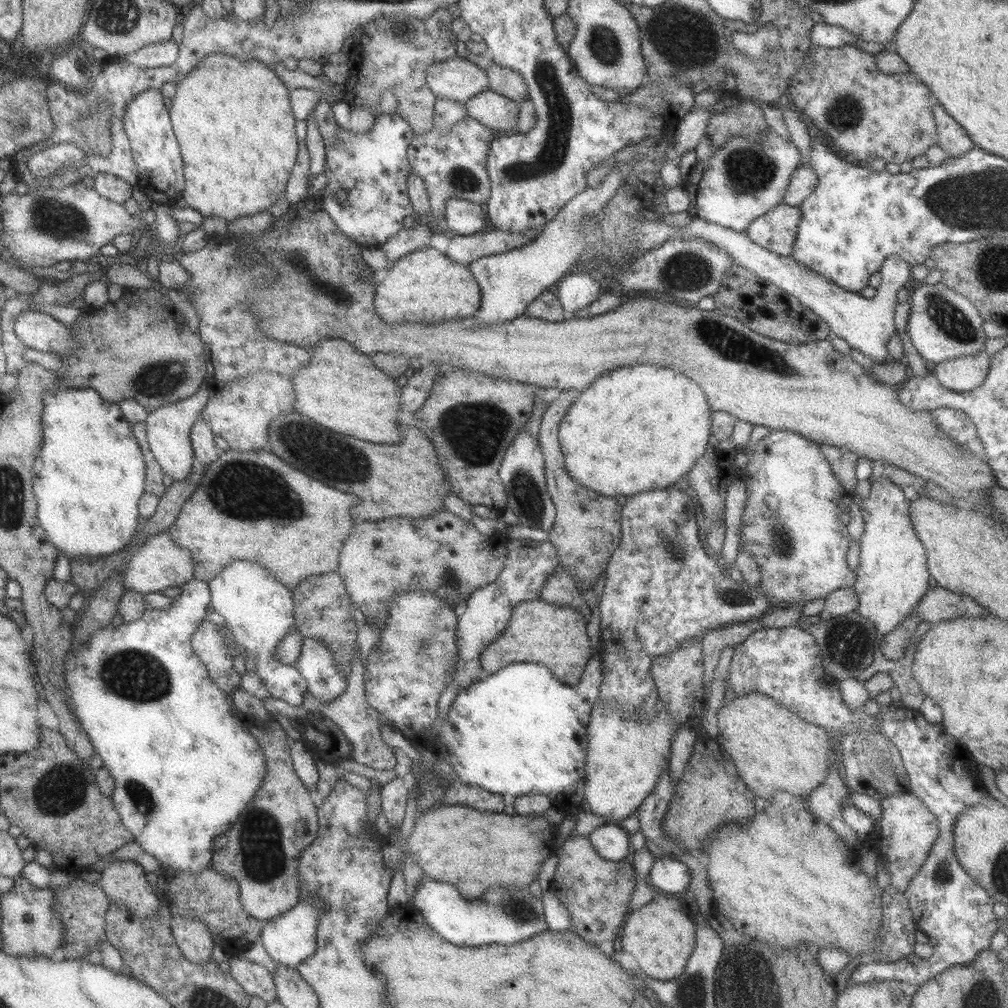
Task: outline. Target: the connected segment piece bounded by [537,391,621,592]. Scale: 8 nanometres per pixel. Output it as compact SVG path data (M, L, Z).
M561 391L553 402L548 403L541 417L537 440L543 458L546 489L556 510L551 530L548 532L548 541L555 547L559 564L572 576L577 590L585 592L604 574L609 557L619 544L621 507L615 503L615 498L583 488L567 475L558 441L558 428L571 404L571 396L566 391Z

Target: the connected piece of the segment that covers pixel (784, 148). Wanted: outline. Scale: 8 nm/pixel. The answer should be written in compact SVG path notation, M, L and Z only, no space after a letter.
M770 128L761 141L749 141L743 135L727 139L707 162L699 162L690 170L684 189L688 192L691 216L745 232L749 223L784 202L790 174L801 165L800 154L790 140L783 140Z

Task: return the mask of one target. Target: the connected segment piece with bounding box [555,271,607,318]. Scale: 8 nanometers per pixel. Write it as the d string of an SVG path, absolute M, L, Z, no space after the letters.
M568 272L557 286L557 300L565 312L566 317L575 317L576 310L591 304L600 294L599 288L607 286L595 274Z

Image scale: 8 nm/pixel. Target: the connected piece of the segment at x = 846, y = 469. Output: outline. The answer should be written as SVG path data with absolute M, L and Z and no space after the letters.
M818 445L818 447L831 468L831 474L835 474L847 494L851 494L857 482L855 466L859 457L843 447L833 445Z

